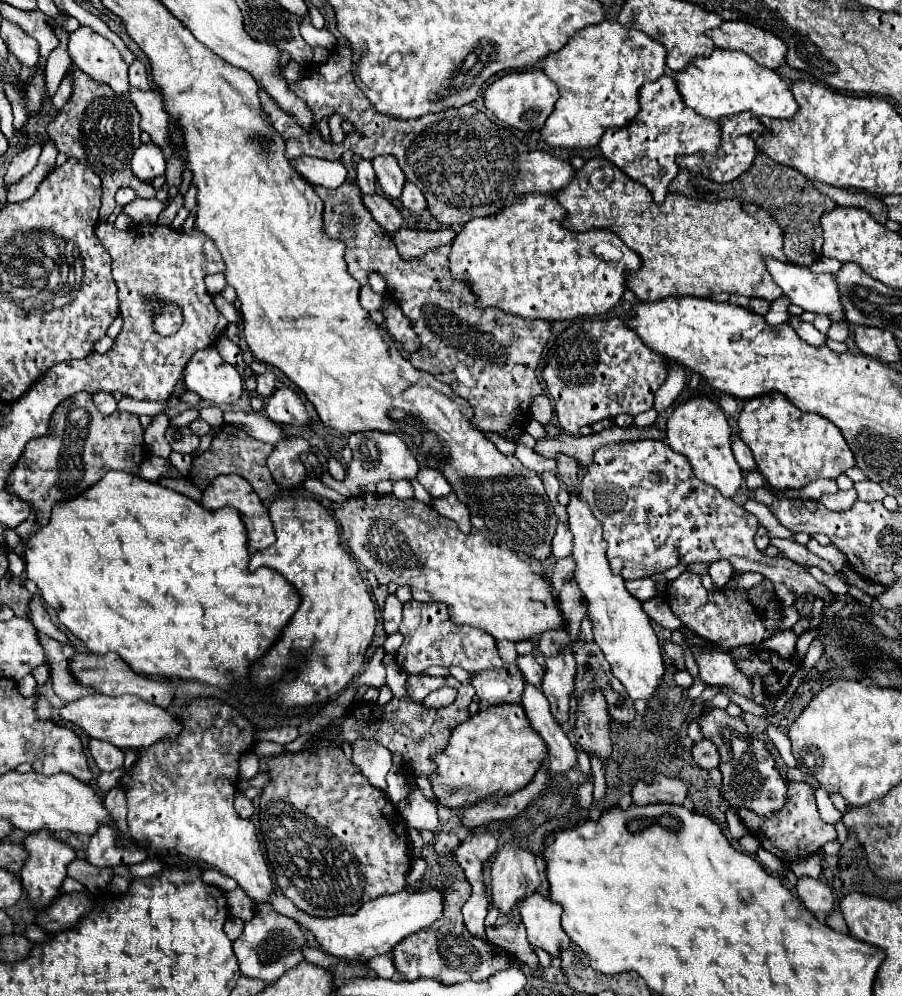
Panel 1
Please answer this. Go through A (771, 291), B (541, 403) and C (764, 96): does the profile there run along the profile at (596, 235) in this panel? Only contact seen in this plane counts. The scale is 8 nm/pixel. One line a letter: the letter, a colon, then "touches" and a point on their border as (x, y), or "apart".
A: touches (600, 228)
B: apart
C: apart

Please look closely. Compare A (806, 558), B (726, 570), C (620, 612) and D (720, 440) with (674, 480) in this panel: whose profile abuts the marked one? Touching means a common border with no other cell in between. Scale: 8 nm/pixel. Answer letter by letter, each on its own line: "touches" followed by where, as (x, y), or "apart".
A: touches (796, 562)
B: touches (727, 561)
C: touches (602, 537)
D: touches (694, 473)

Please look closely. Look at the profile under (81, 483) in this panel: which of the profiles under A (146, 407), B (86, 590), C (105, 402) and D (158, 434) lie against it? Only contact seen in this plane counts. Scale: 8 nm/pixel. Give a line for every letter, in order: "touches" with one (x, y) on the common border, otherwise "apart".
A: touches (128, 412)
B: touches (86, 489)
C: touches (98, 409)
D: touches (144, 443)

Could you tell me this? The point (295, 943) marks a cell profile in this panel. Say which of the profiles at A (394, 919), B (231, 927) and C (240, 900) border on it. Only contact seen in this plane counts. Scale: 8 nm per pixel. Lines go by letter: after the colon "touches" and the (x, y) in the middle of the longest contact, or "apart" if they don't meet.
A: touches (283, 914)
B: touches (241, 934)
C: touches (253, 916)

